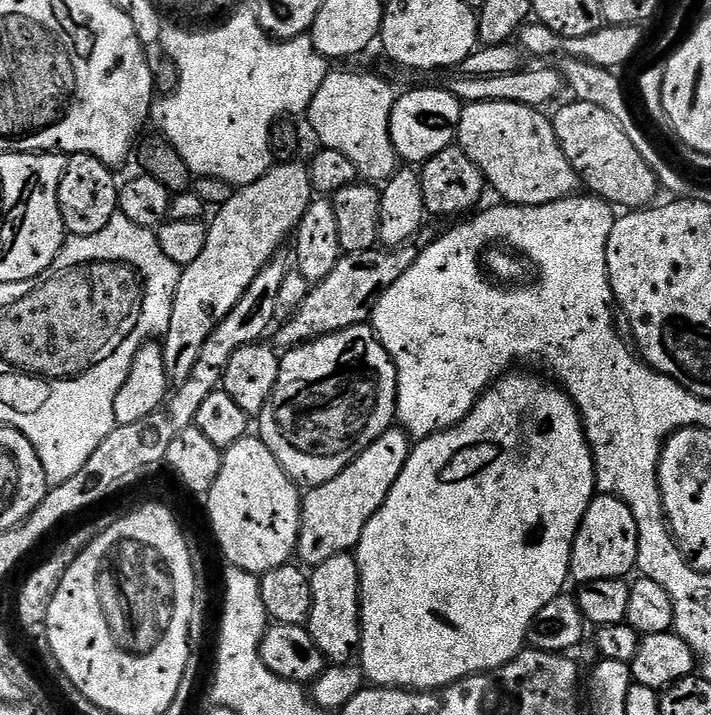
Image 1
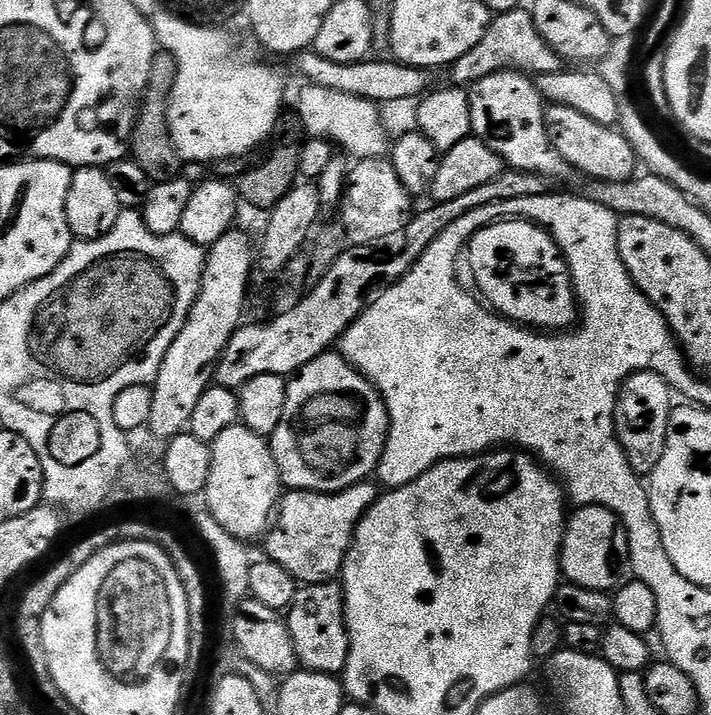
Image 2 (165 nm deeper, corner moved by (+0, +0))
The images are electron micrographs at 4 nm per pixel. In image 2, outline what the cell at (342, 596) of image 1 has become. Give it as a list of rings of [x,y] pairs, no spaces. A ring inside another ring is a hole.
[[[339,583],[305,584],[297,591],[294,602],[286,609],[290,638],[294,642],[296,658],[301,669],[336,676],[343,673],[350,654],[350,638],[344,617],[344,590]]]

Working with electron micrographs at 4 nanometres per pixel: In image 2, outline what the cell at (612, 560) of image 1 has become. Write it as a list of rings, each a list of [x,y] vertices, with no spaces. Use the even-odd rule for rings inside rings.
[[[586,504],[577,507],[575,511],[573,516],[571,513],[567,517],[564,541],[560,547],[560,571],[563,579],[586,590],[611,593],[620,587],[630,568],[628,531],[609,508]]]

